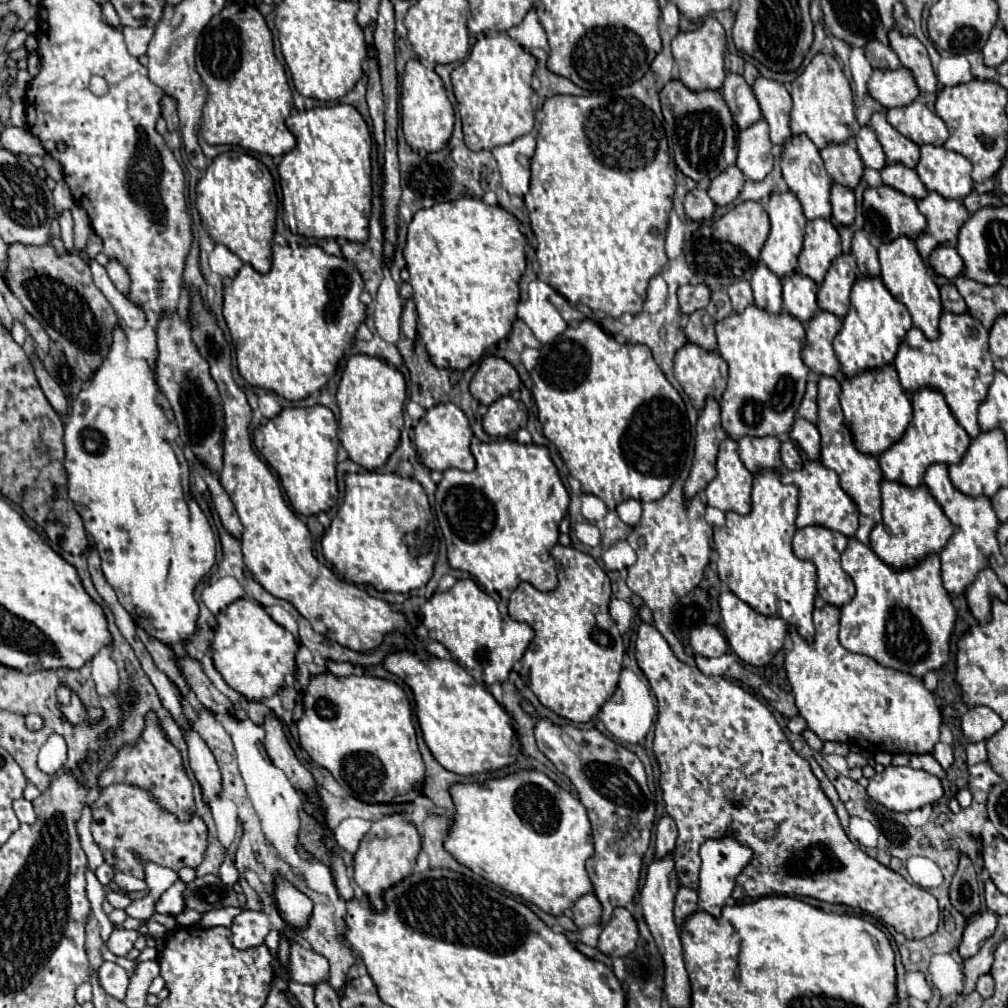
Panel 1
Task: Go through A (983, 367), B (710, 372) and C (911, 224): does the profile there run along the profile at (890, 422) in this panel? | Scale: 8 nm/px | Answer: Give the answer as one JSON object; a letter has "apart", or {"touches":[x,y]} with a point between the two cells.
{"A":{"touches":[899,381]},"B":"apart","C":"apart"}

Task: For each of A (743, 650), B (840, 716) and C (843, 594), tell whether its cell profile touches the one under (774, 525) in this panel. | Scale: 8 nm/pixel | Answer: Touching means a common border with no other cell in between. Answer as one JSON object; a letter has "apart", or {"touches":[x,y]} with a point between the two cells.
{"A":{"touches":[754,609]},"B":{"touches":[801,635]},"C":{"touches":[805,559]}}

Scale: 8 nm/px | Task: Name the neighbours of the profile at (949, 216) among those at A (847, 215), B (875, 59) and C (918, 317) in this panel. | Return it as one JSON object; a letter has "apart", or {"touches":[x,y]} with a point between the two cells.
{"A":"apart","B":"apart","C":{"touches":[918,252]}}

